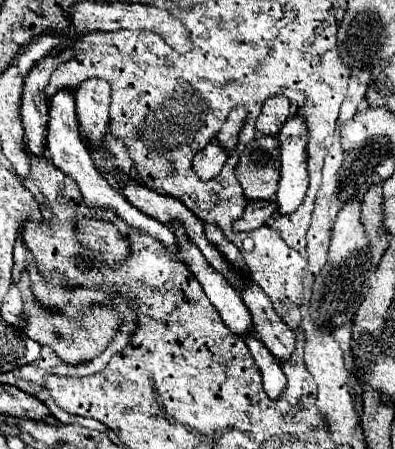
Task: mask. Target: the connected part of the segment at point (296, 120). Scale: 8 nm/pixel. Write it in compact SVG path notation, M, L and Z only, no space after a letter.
M299 113L287 119L279 133L281 141L281 181L277 191L279 213L295 211L305 199L309 175L307 175L307 119Z

